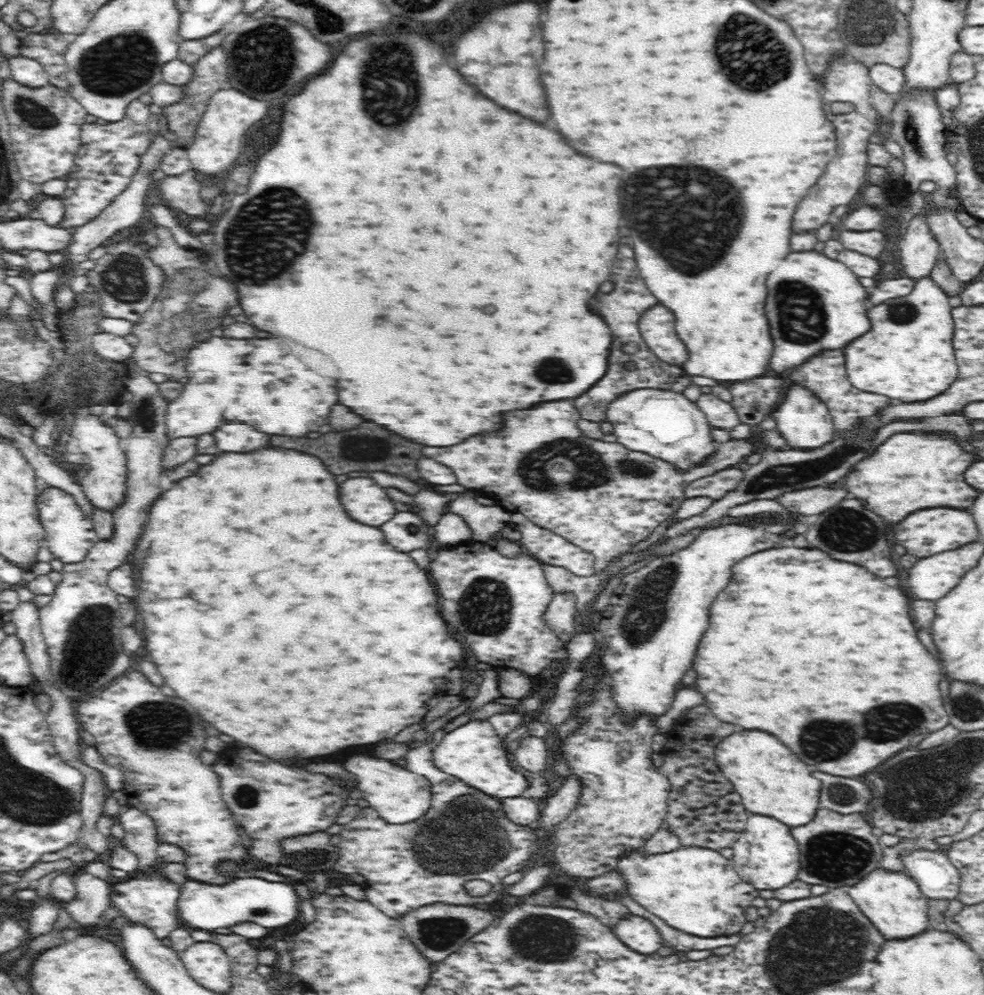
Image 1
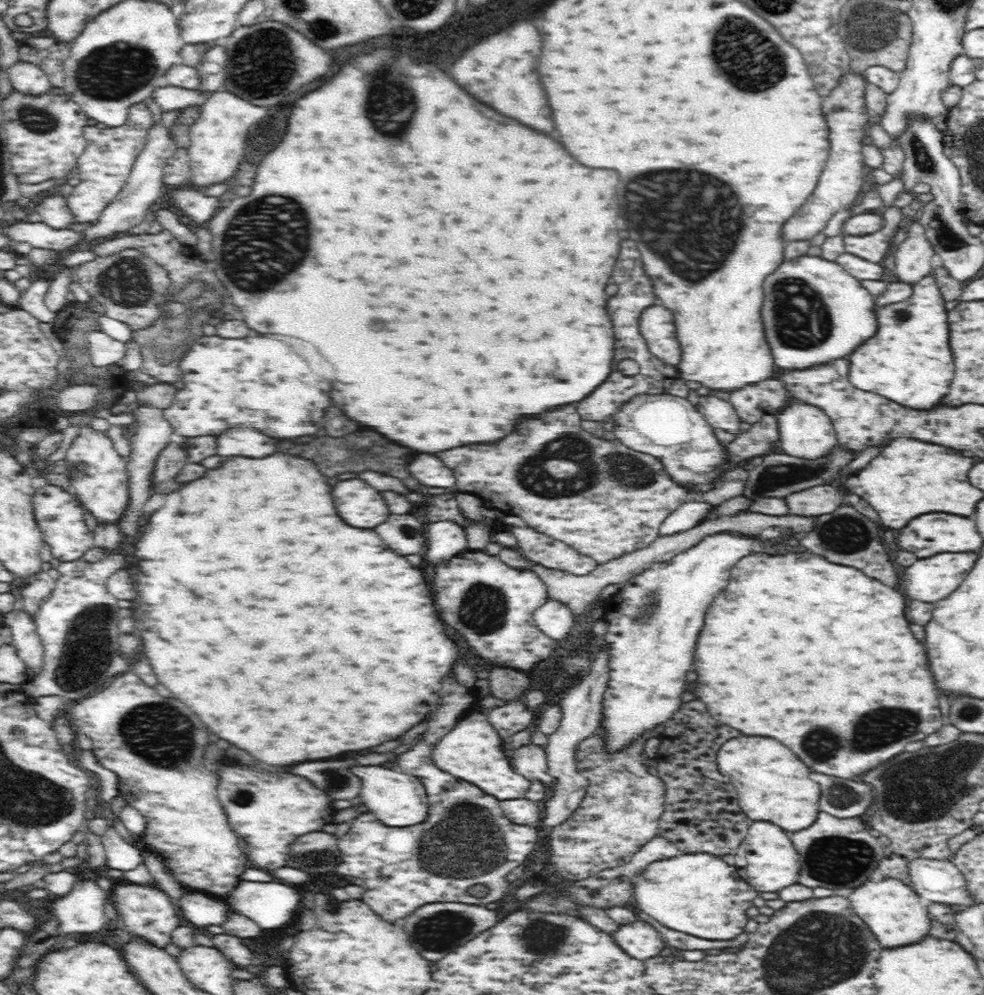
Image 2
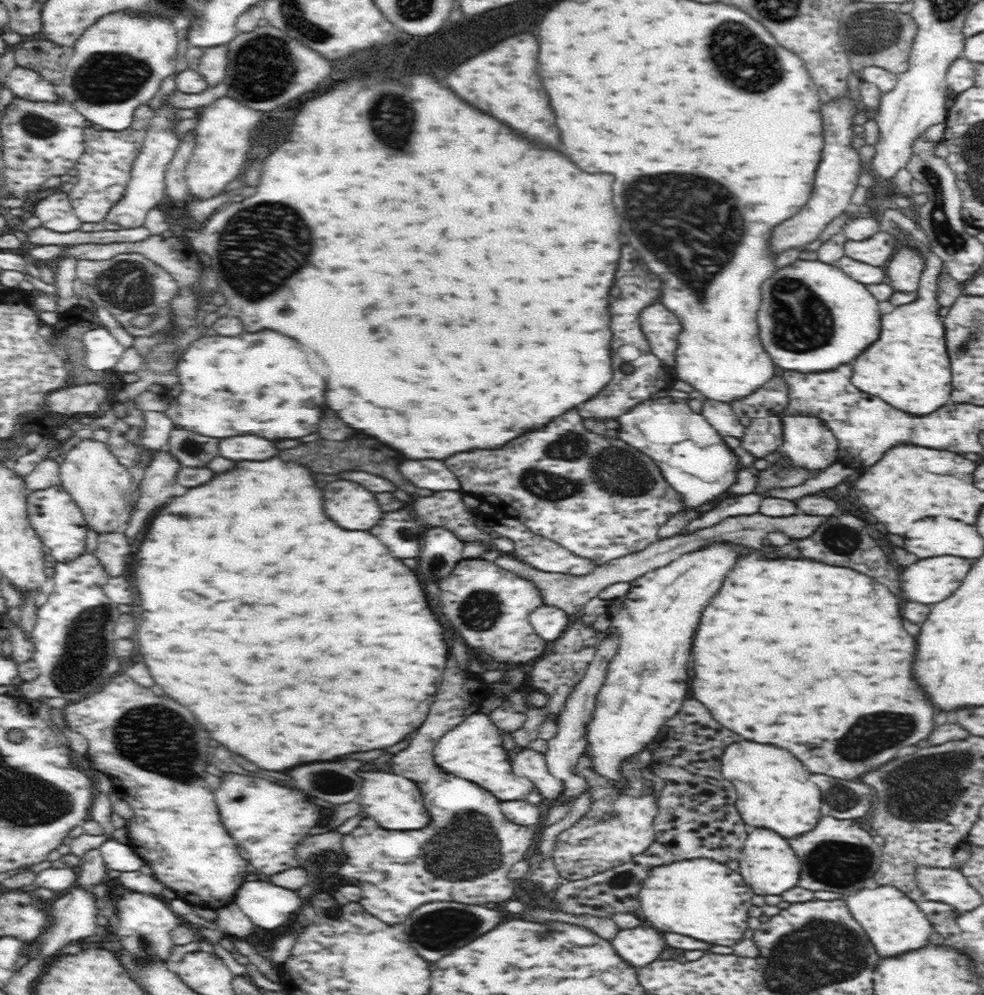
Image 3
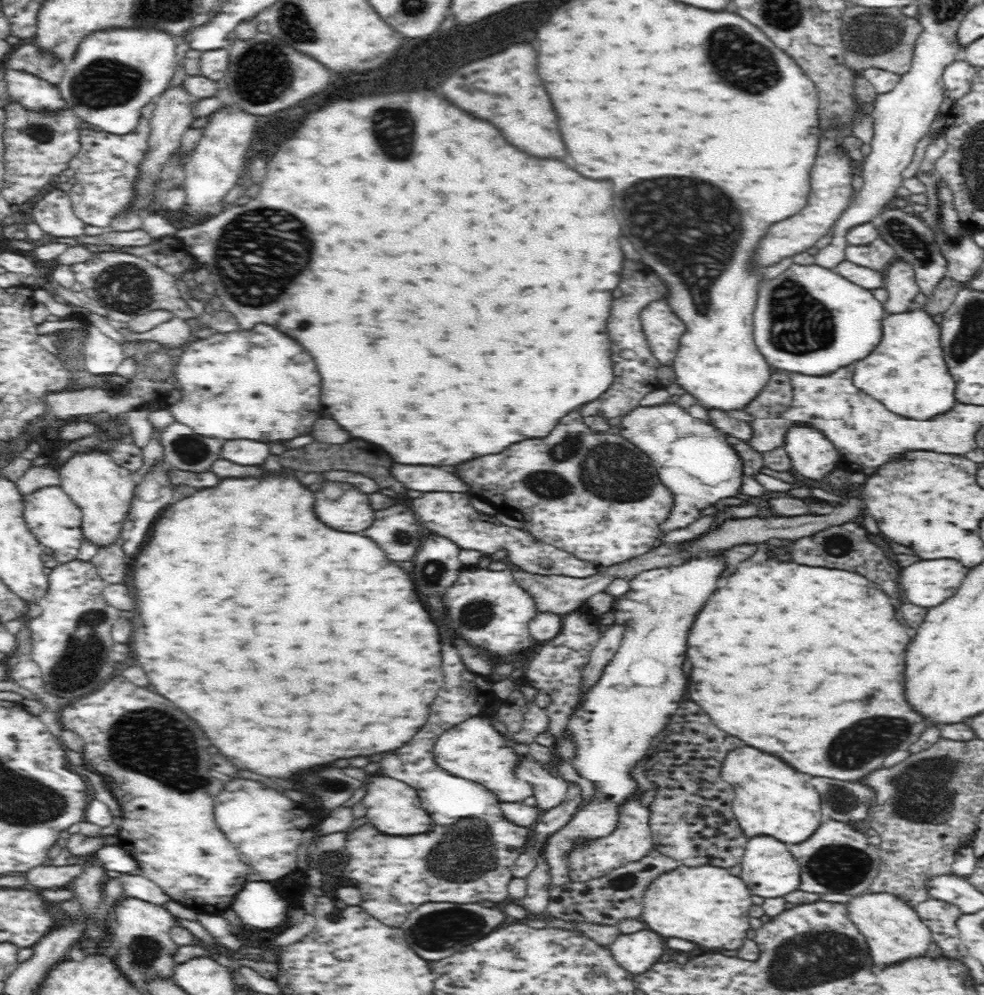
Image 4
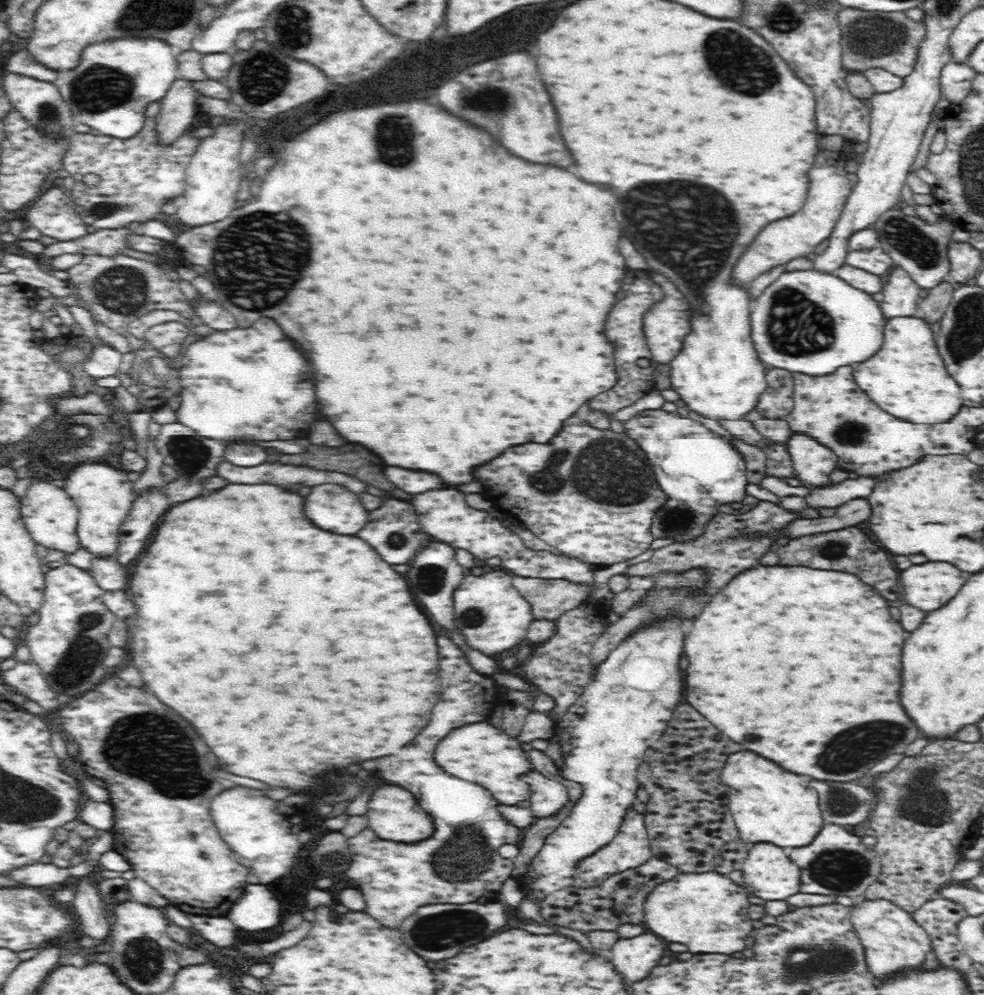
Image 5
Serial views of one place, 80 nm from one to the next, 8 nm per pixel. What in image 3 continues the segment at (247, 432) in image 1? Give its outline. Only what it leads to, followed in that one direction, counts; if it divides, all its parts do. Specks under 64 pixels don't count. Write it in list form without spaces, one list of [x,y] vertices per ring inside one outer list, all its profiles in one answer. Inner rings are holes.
[[[252,434],[222,438],[219,444],[220,454],[230,460],[266,460],[278,454],[278,448],[272,440],[254,438]]]

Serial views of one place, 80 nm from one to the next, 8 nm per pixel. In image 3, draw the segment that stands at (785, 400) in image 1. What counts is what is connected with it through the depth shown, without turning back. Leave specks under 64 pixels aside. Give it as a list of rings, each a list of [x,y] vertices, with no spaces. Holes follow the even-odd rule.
[[[780,415],[782,421],[781,452],[792,464],[811,472],[826,469],[838,461],[839,444],[834,433],[819,418],[796,418]]]

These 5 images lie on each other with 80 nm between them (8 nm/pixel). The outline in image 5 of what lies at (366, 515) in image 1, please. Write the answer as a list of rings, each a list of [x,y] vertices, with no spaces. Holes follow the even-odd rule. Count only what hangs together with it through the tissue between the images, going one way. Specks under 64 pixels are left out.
[[[326,483],[314,486],[306,496],[306,516],[334,534],[356,534],[366,526],[366,510],[360,498],[345,486]]]

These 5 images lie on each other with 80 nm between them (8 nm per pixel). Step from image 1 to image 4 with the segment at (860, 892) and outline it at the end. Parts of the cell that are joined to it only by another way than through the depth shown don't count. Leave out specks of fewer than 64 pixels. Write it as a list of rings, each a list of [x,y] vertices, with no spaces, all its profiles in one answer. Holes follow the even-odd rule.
[[[870,892],[851,897],[846,904],[850,920],[866,939],[875,965],[885,968],[894,962],[906,961],[927,954],[933,937],[914,908],[889,892]]]

